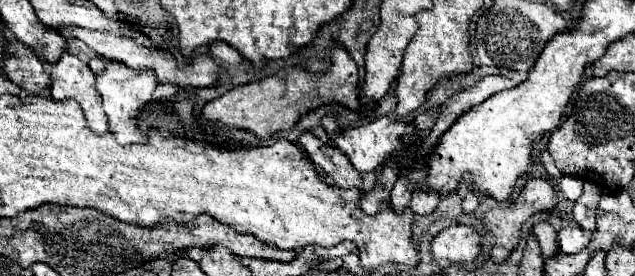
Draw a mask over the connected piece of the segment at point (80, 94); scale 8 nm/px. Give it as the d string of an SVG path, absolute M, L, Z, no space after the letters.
M65 52L51 68L51 96L55 100L73 98L81 104L87 126L95 134L105 134L107 118L101 106L101 96L95 90L95 74L77 56Z

